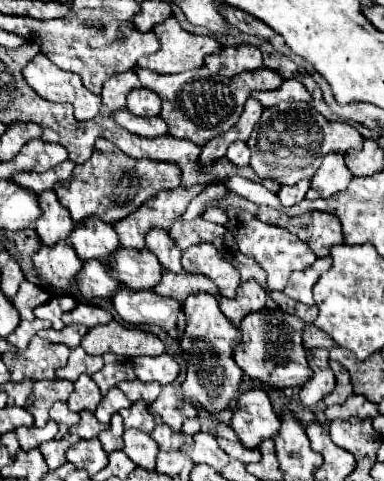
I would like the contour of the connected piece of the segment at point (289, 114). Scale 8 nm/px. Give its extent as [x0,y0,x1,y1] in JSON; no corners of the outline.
[247,104,363,186]

